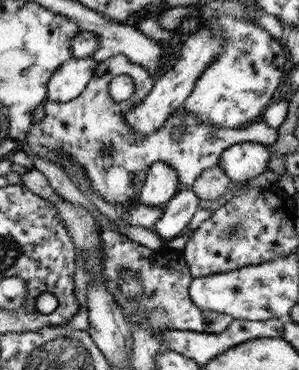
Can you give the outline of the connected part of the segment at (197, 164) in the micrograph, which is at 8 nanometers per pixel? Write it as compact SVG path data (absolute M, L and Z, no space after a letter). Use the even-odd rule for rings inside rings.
M118 53L104 61L100 61L94 71L94 79L90 81L82 95L66 103L48 100L42 105L45 109L44 120L34 124L29 131L26 137L26 151L30 157L32 155L43 155L48 161L57 165L61 163L61 157L65 157L65 155L74 158L76 164L82 165L83 169L86 169L99 197L104 197L111 203L127 203L129 199L136 197L143 188L143 184L146 183L147 171L154 161L166 161L178 173L181 188L189 188L207 169L218 164L223 153L232 145L248 141L272 145L277 141L279 128L272 129L262 121L255 122L252 126L240 128L219 128L210 124L199 124L198 118L191 112L185 116L175 114L168 119L167 123L159 131L148 134L143 138L137 138L132 129L128 127L126 116L132 108L142 103L142 100L151 92L155 80L144 66L138 62L132 62L124 53ZM120 74L129 75L133 79L135 90L128 100L117 102L115 99L110 98L110 83ZM176 128L183 129L183 135L179 139L174 137L173 131Z

